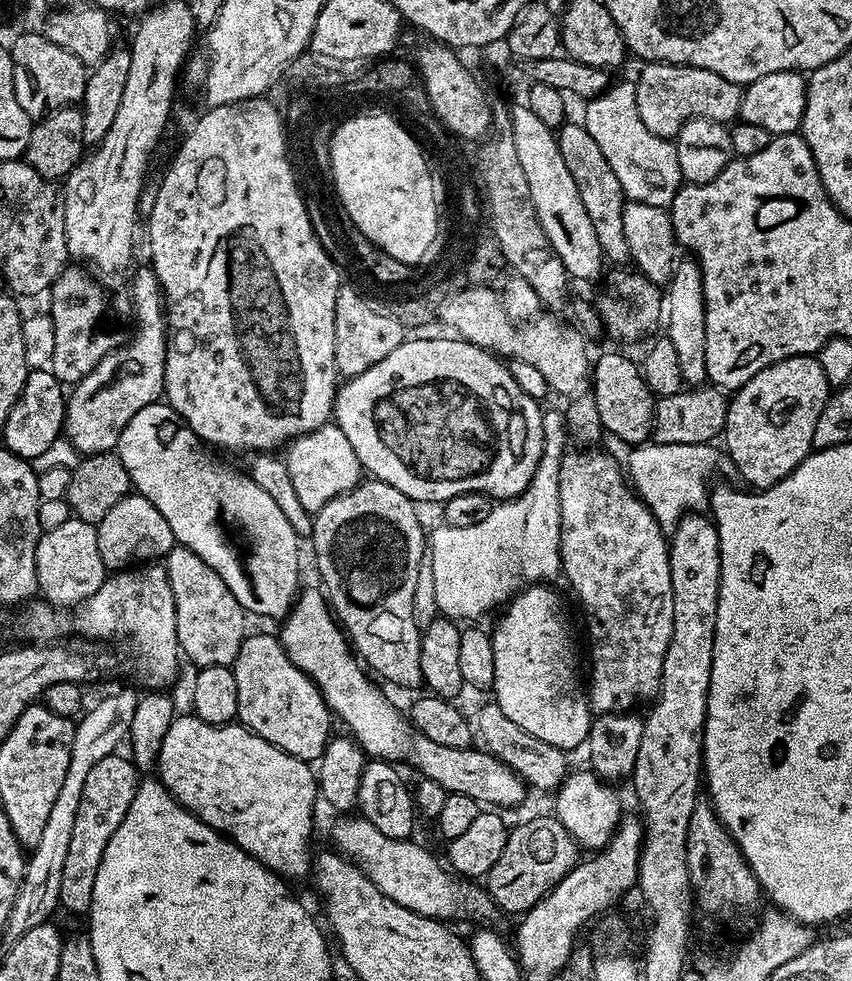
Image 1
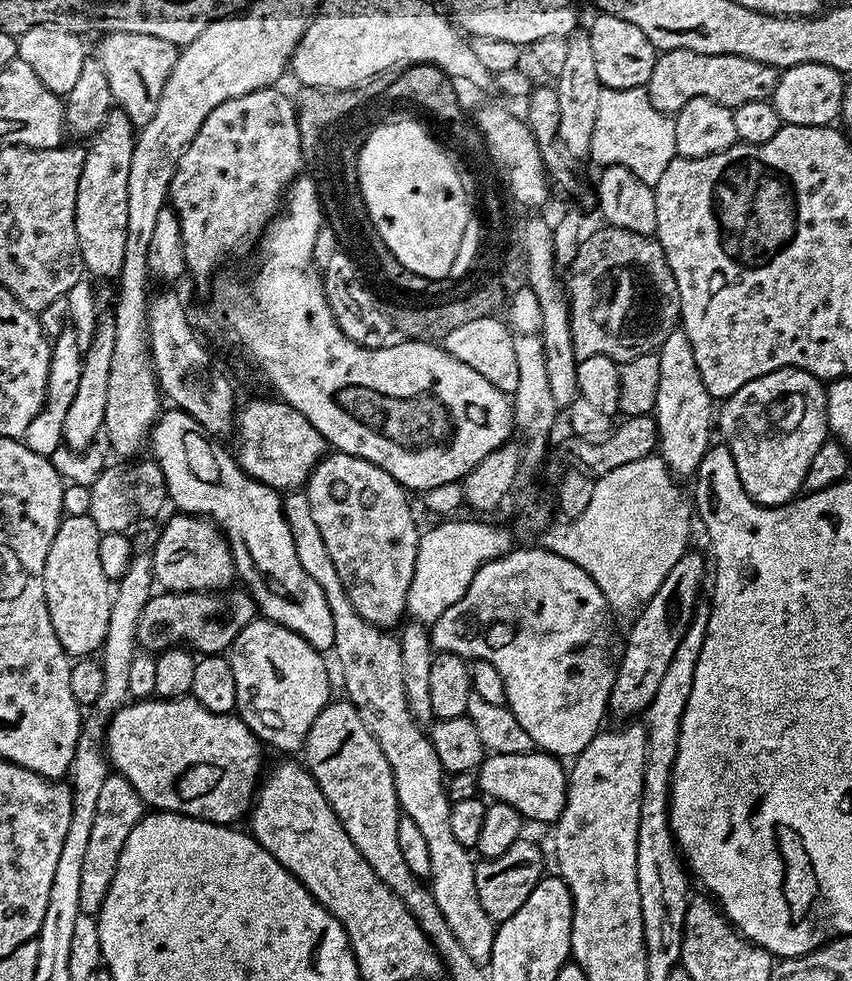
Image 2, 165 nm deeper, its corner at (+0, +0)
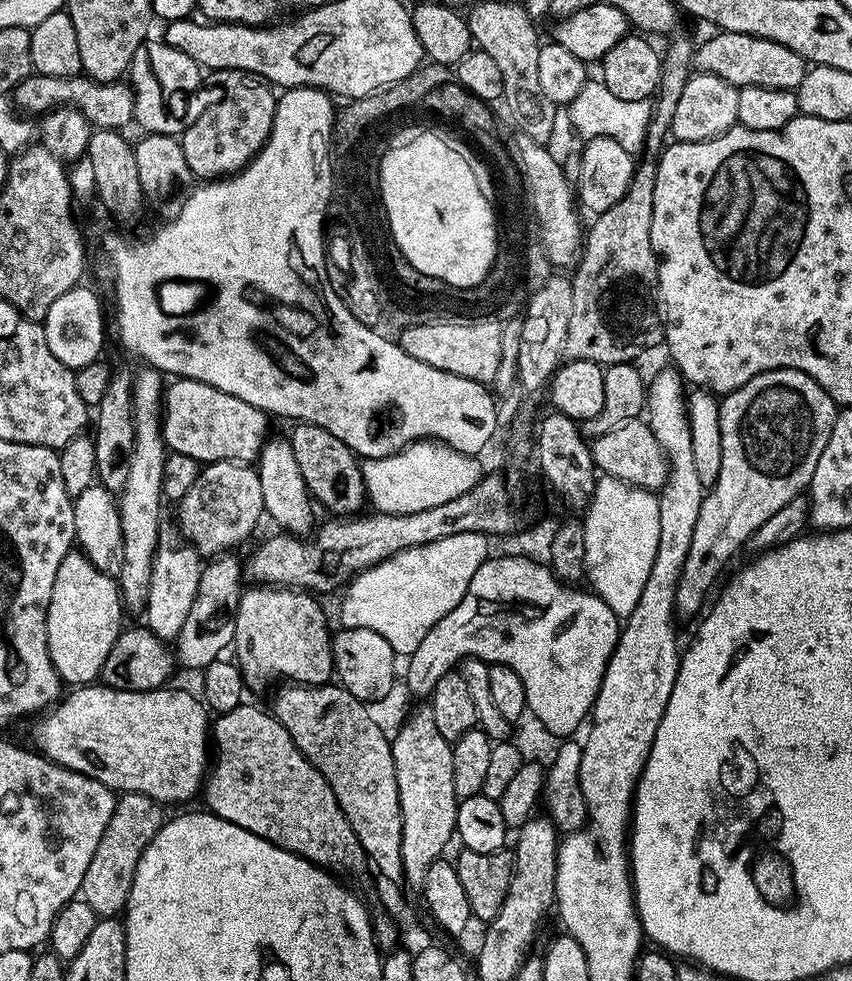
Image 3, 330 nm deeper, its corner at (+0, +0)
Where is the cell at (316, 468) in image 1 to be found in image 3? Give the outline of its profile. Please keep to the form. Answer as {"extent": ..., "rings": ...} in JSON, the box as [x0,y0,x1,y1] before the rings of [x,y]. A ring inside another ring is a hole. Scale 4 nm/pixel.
{"extent":[162,379,270,465],"rings":[[[173,379],[162,397],[162,431],[167,451],[190,454],[190,458],[199,460],[201,465],[213,464],[219,460],[255,461],[265,440],[270,436],[268,420],[270,421],[269,413],[258,406],[250,406],[250,402],[234,398],[234,394],[226,394],[206,382],[197,380]]]}

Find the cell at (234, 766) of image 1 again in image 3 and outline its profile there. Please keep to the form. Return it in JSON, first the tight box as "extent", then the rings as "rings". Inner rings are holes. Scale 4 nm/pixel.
{"extent":[35,686,210,806],"rings":[[[173,686],[149,692],[96,687],[73,687],[69,696],[67,693],[35,721],[35,751],[102,782],[117,794],[146,794],[161,806],[180,804],[195,792],[197,795],[210,764],[209,709],[197,697],[196,701],[190,693]]]}

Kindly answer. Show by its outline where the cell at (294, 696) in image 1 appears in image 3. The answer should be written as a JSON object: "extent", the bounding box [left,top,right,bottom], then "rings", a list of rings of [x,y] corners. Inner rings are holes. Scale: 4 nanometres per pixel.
{"extent":[232,586,333,692],"rings":[[[252,586],[241,591],[236,607],[236,629],[232,639],[234,662],[244,675],[244,683],[256,692],[263,690],[275,680],[295,682],[297,684],[327,684],[333,679],[332,638],[328,632],[328,620],[324,617],[324,608],[313,593],[303,590],[281,588],[279,586]]]}

